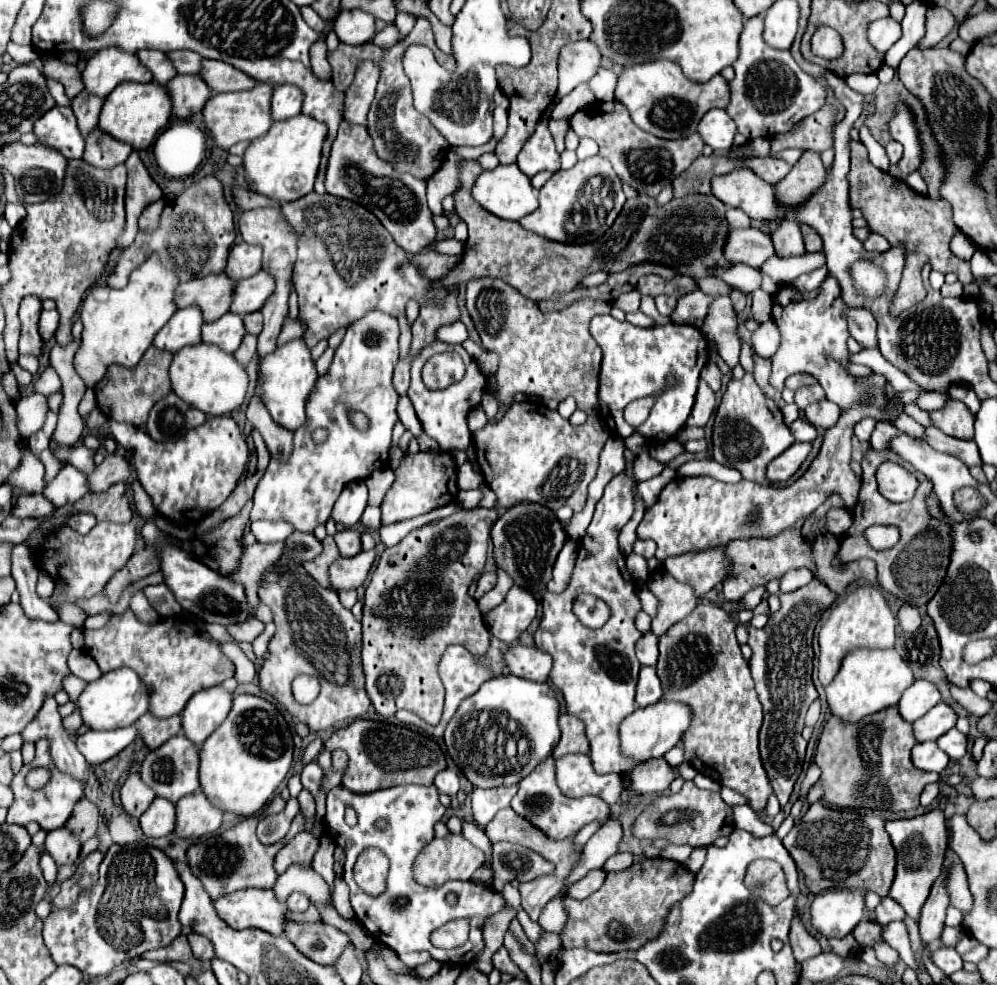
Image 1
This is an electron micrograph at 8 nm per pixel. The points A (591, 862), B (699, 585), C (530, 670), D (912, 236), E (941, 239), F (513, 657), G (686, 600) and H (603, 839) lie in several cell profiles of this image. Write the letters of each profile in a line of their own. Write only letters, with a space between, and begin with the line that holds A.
A H
B
C F
D E
G

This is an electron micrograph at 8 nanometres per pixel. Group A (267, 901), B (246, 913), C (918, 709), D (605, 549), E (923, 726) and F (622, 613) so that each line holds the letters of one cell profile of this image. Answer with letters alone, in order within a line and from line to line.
A B
C
D F
E

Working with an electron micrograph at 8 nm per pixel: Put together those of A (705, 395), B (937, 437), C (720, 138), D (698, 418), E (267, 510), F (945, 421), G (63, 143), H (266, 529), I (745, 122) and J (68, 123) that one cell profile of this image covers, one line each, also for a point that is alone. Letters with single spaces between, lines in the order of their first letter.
A D
B
C
E
F
G J
H
I

